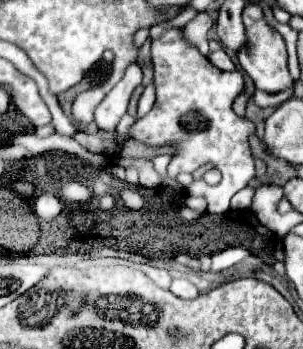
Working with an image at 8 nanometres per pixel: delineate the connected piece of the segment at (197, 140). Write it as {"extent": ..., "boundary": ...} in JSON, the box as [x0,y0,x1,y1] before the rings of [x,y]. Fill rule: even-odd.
{"extent":[130,28,254,214],"boundary":[[[168,28],[160,38],[151,41],[152,62],[154,62],[154,86],[156,100],[148,114],[136,121],[130,128],[130,138],[141,141],[148,146],[166,146],[174,144],[180,148],[176,158],[168,166],[168,176],[176,178],[182,172],[192,172],[202,164],[214,164],[222,172],[222,181],[216,189],[206,196],[207,211],[211,214],[224,214],[230,210],[232,196],[242,190],[248,180],[254,178],[254,158],[248,152],[248,136],[254,134],[254,124],[248,118],[240,118],[232,110],[234,98],[244,90],[244,78],[238,70],[224,72],[218,70],[206,56],[194,52],[196,46],[188,44],[180,28]]]}

